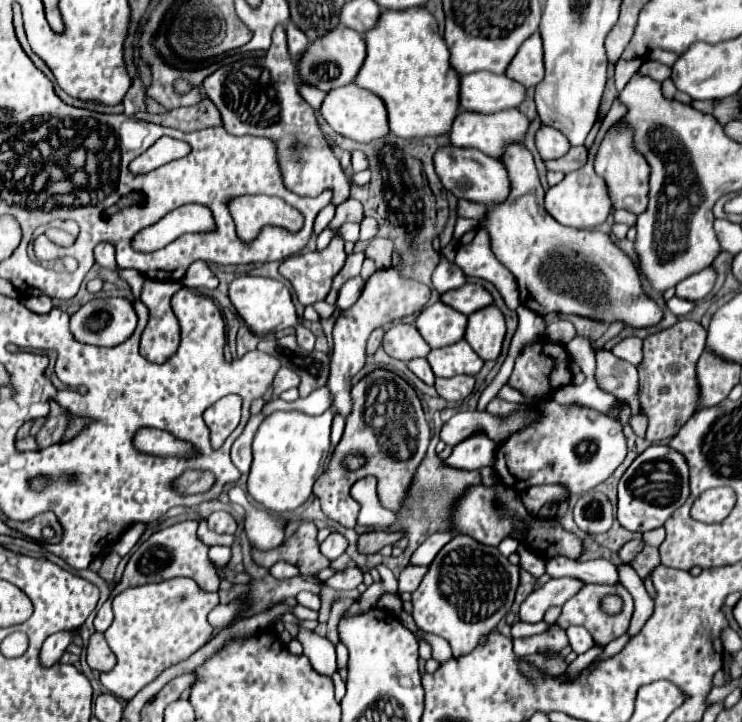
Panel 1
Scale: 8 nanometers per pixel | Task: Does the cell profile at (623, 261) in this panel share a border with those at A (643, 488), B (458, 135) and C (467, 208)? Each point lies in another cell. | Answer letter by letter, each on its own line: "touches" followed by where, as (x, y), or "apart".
A: apart
B: touches (508, 143)
C: touches (484, 215)

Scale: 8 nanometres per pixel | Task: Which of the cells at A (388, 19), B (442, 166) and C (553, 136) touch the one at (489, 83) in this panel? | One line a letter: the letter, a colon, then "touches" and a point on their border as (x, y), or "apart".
A: touches (458, 93)
B: apart
C: apart

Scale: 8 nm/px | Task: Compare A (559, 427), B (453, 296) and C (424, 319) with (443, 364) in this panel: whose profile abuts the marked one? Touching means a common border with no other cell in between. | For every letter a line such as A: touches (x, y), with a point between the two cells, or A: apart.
A: apart
B: apart
C: touches (447, 345)

